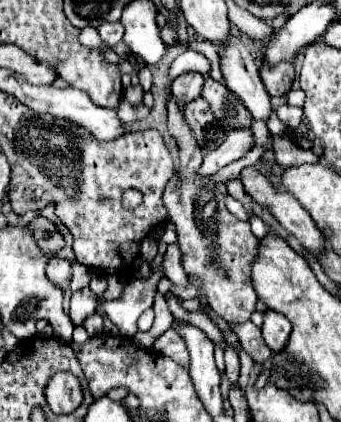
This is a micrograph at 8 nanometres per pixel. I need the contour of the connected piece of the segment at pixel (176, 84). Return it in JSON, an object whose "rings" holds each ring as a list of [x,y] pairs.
{"rings":[[[187,71],[177,79],[173,79],[171,91],[177,97],[177,103],[185,105],[187,101],[193,101],[193,97],[199,97],[203,89],[203,81],[205,81],[203,75],[197,71]]]}

